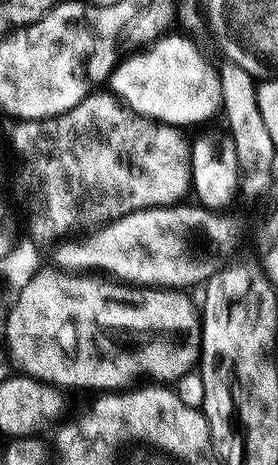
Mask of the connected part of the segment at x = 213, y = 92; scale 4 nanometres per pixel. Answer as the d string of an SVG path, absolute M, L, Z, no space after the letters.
M179 34L180 36L168 35L161 35L147 46L133 51L136 53L133 56L126 57L125 60L123 57L112 69L106 84L112 95L130 111L136 112L146 119L156 120L159 124L175 125L184 130L187 129L187 124L200 124L207 116L212 116L215 112L217 115L221 111L222 88L217 69L211 68L204 61L203 54L196 49L196 44L192 41L195 39L184 34Z

